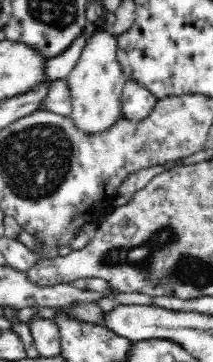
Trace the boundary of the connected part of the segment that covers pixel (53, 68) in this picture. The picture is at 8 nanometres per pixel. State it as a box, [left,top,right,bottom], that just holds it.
[44,22,96,82]

